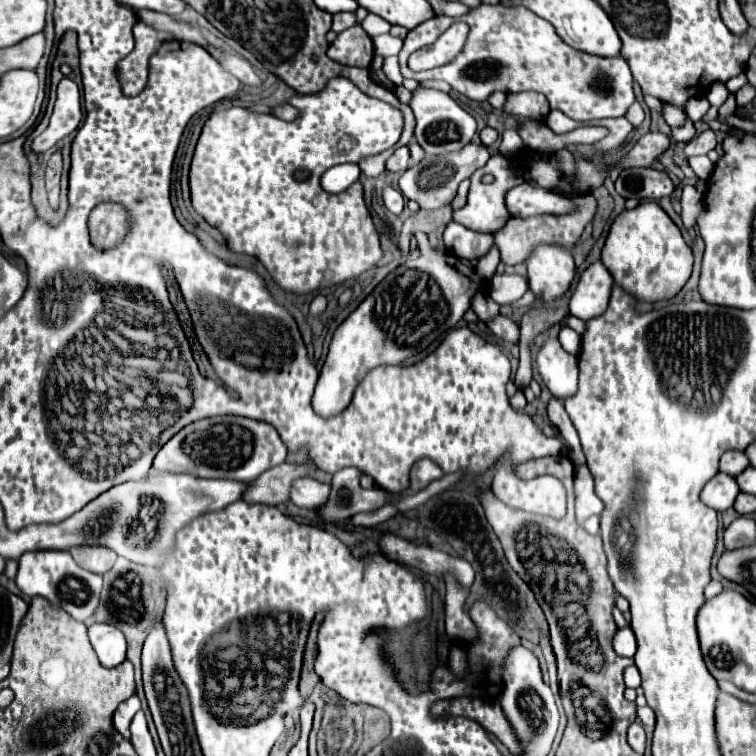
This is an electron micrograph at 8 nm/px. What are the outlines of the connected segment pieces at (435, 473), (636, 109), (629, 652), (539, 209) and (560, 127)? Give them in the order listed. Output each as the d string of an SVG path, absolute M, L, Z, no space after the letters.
M423 458L423 460L417 460L411 468L411 486L413 486L413 492L419 492L423 490L429 482L433 480L439 480L443 476L441 468L437 464L433 464L431 460Z
M635 102L635 104L627 110L625 118L627 118L635 128L637 128L637 126L643 122L643 108L641 108L641 104L639 104L639 102Z
M625 626L625 628L617 630L617 634L613 636L613 648L619 656L627 656L627 658L635 656L637 640L635 640L635 634L633 634L631 626Z
M523 182L511 188L505 194L505 204L507 204L509 214L517 218L529 218L535 214L561 215L575 208L571 200L561 198L559 194L553 194L551 190L533 186L529 182Z
M551 110L547 114L547 126L555 132L555 134L563 134L563 132L569 132L573 128L577 128L577 122L567 118L561 110Z

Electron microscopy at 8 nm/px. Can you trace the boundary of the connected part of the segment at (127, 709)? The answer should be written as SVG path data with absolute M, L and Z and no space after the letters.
M131 696L129 700L121 702L115 716L113 716L113 724L115 728L125 734L125 738L129 738L129 722L133 718L133 714L137 714L137 710L141 708L141 700L137 696Z

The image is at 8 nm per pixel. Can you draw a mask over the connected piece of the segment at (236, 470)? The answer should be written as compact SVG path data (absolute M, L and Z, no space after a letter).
M213 416L177 432L157 452L153 466L163 472L185 472L197 478L225 478L249 484L261 472L283 464L285 456L287 448L271 424L241 416Z

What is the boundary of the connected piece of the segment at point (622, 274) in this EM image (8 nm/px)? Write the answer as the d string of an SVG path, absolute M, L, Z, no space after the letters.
M643 202L615 218L601 252L601 262L615 282L637 300L659 302L673 298L685 286L693 268L693 252L665 210L655 202Z

